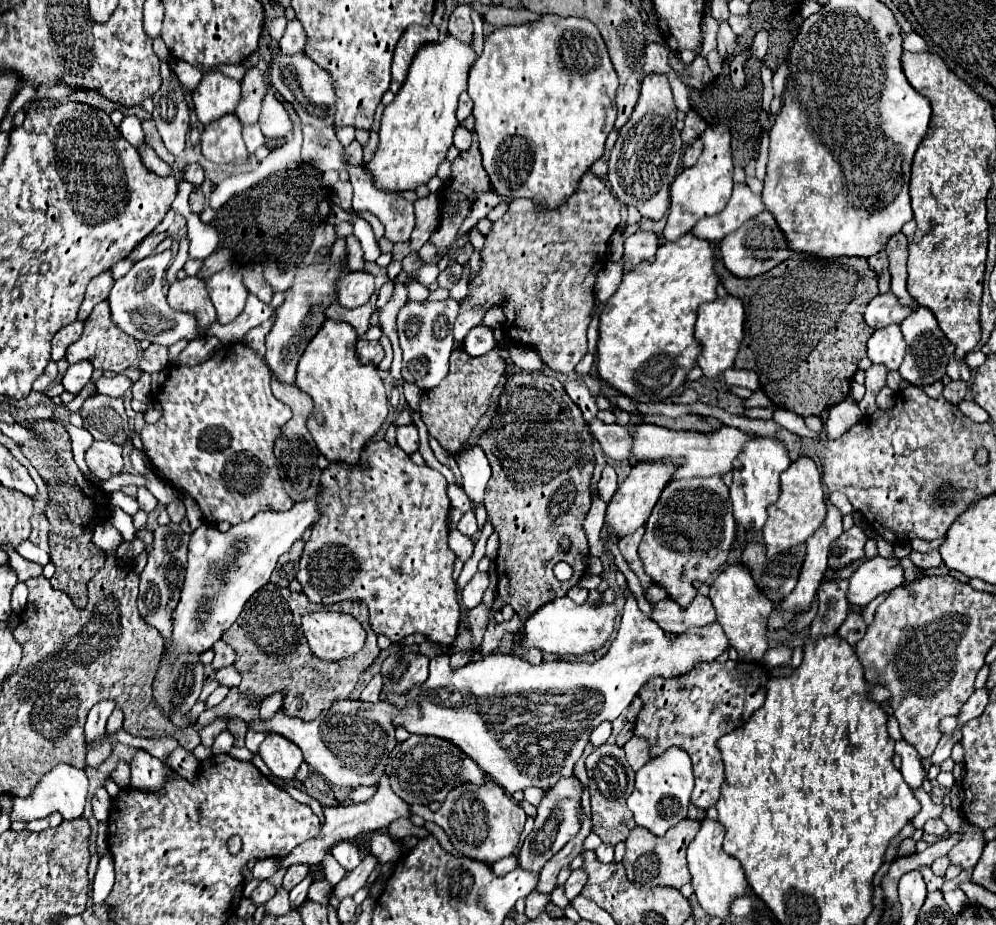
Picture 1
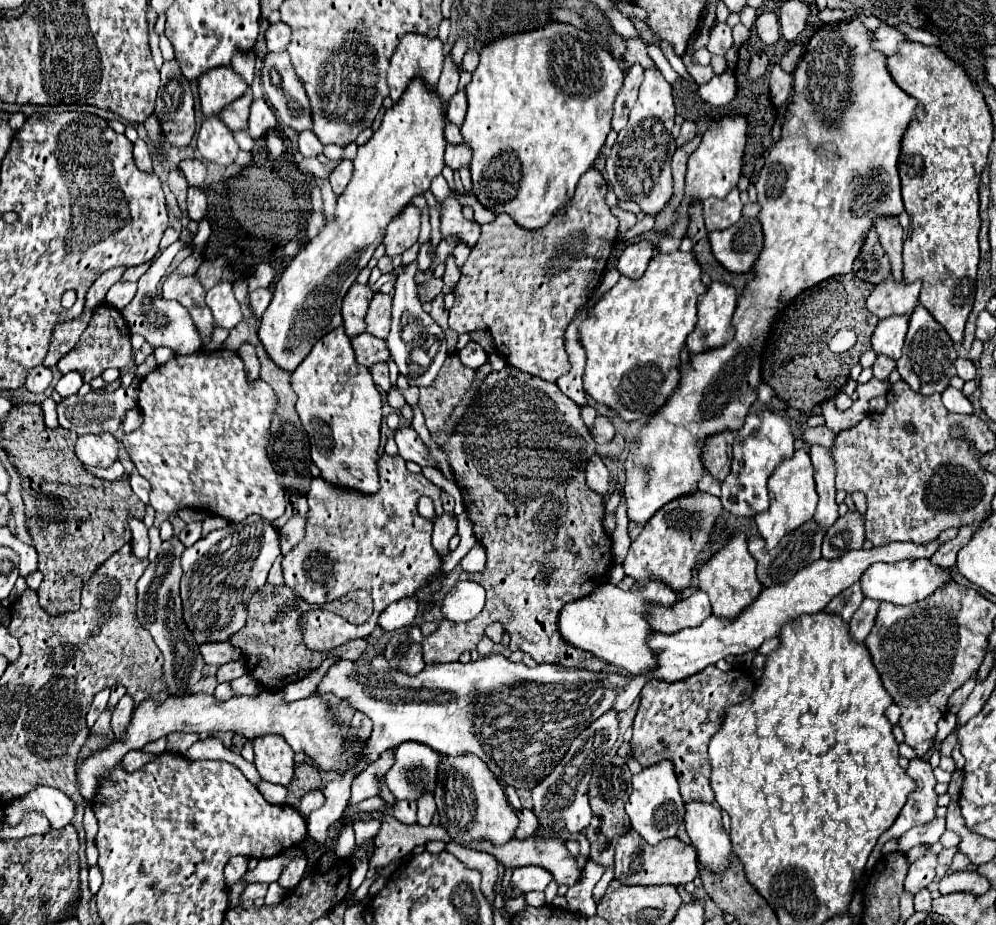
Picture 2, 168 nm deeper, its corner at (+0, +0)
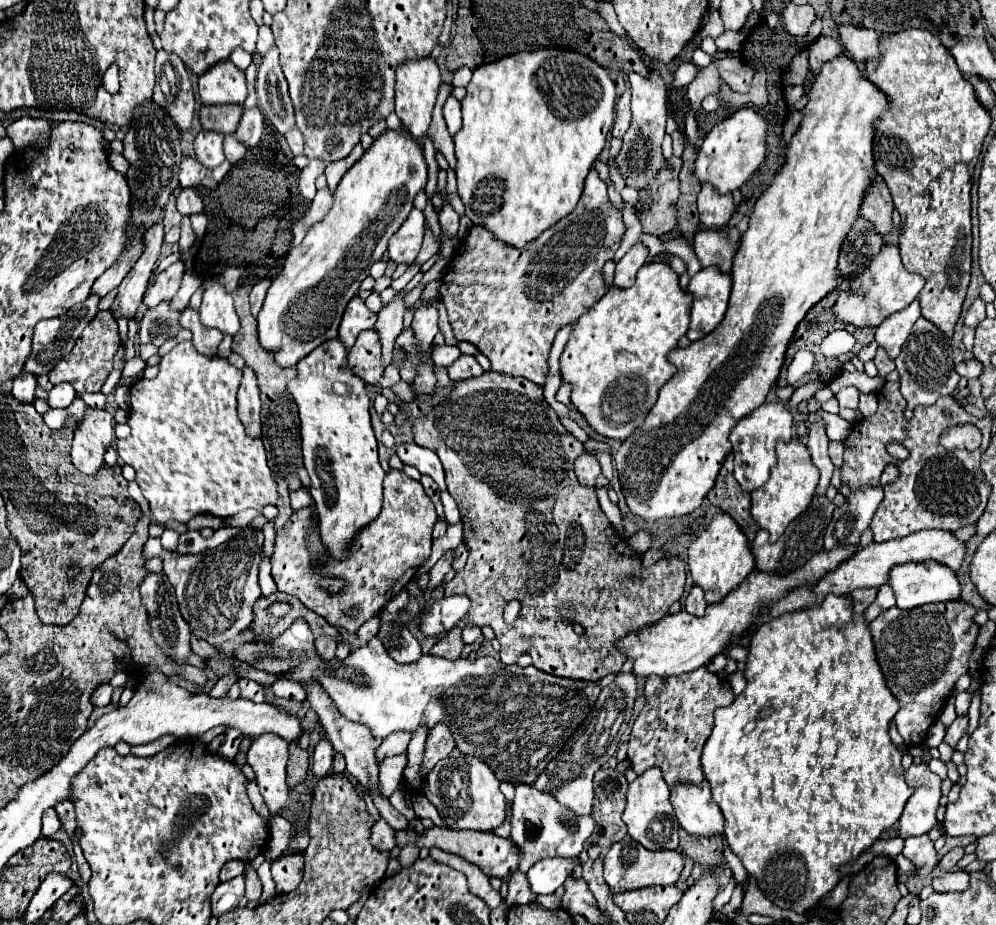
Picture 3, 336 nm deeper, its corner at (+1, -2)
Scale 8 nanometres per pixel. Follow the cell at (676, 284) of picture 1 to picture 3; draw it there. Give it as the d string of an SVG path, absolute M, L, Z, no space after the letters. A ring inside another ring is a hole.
M647 263L639 269L637 281L629 289L611 287L599 303L579 317L565 351L561 355L561 375L573 385L571 403L583 413L589 425L603 437L627 439L637 427L641 427L647 411L657 403L659 389L673 377L675 365L667 355L677 347L679 339L687 333L691 321L693 295L679 285L679 275L667 263Z

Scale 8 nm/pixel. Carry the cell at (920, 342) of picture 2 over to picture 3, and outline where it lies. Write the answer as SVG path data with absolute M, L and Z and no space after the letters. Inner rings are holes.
M919 317L917 323L913 325L913 331L911 331L907 343L903 345L899 357L895 359L895 363L897 363L897 371L901 375L901 393L909 407L933 405L939 397L953 395L953 391L961 379L955 371L953 349L949 345L949 341L925 317Z

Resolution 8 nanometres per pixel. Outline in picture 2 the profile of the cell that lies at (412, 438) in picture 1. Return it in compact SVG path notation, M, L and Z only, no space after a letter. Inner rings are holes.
M402 427L396 431L394 435L396 439L396 445L398 445L398 451L400 451L400 457L404 461L414 461L418 463L420 467L438 467L438 461L430 455L430 449L424 445L424 441L420 439L420 435L412 429L412 427Z

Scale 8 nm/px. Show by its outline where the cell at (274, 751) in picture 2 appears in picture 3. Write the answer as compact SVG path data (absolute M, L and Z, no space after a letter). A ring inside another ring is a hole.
M265 733L253 739L247 751L247 763L255 771L257 785L271 817L283 811L289 797L289 787L285 783L285 765L289 757L287 747L289 743L279 735Z

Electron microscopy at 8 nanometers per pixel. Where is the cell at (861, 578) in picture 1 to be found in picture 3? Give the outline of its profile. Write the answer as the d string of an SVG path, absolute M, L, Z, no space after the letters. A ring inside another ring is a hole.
M931 559L893 567L889 571L887 585L893 589L899 609L913 609L913 607L919 607L925 603L937 603L937 601L953 601L953 599L959 599L959 593L961 593L955 573L949 567L943 567L941 563Z

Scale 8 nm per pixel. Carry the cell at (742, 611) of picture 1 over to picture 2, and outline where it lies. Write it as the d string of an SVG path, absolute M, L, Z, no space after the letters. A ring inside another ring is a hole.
M734 531L734 535L718 549L706 563L698 569L700 589L708 593L712 603L712 613L716 617L736 617L746 605L750 605L762 591L760 581L756 579L756 561L750 557L746 547L746 535L742 531Z

